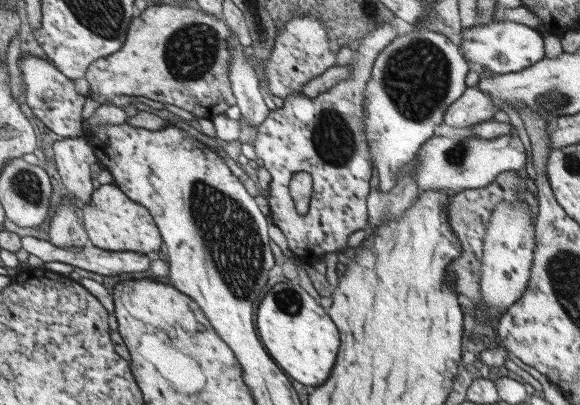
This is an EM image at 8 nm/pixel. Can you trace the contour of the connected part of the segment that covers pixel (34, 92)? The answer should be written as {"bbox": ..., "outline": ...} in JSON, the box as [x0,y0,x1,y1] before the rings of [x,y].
{"bbox":[19,56,85,138],"outline":[[[23,56],[19,64],[25,83],[26,103],[39,117],[43,124],[55,134],[63,138],[79,138],[83,136],[83,107],[85,96],[75,91],[73,81],[66,74],[61,73],[55,65],[39,57]]]}

